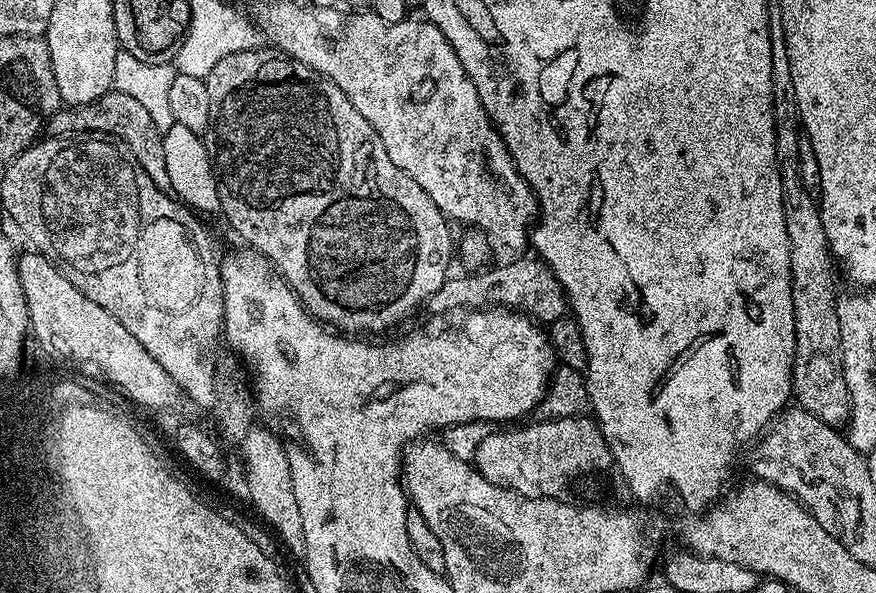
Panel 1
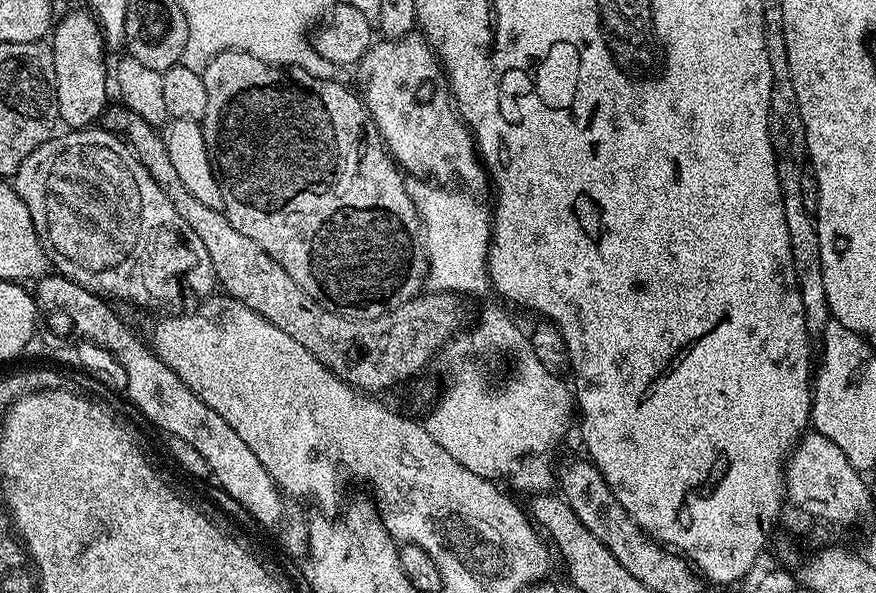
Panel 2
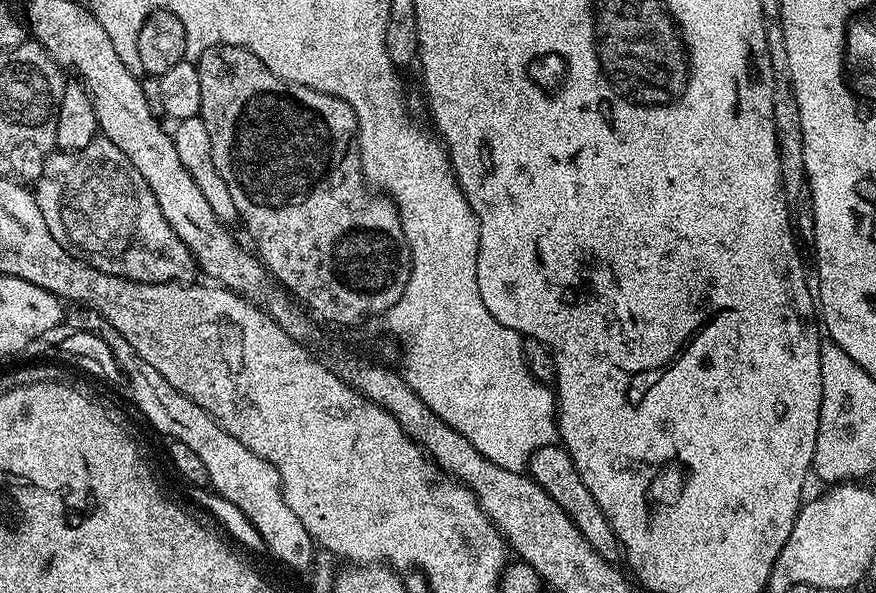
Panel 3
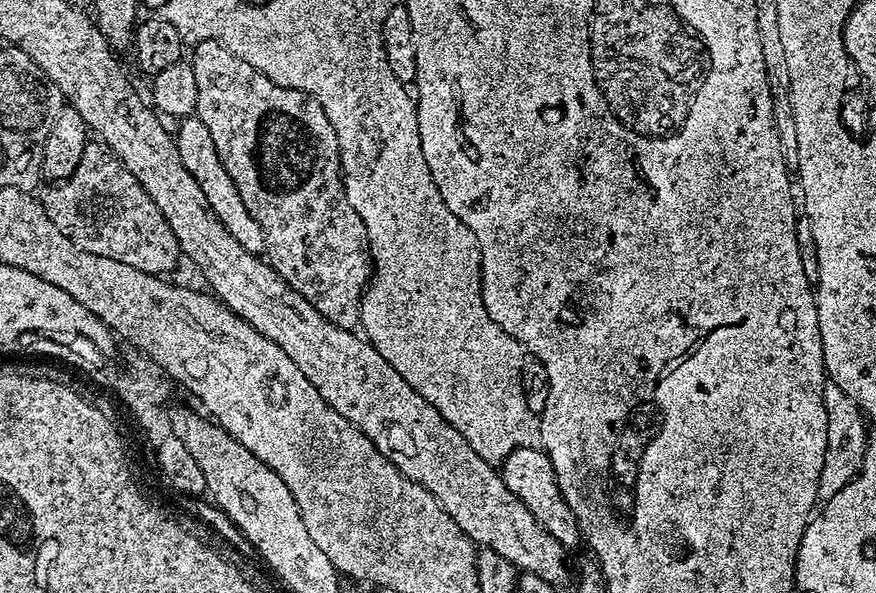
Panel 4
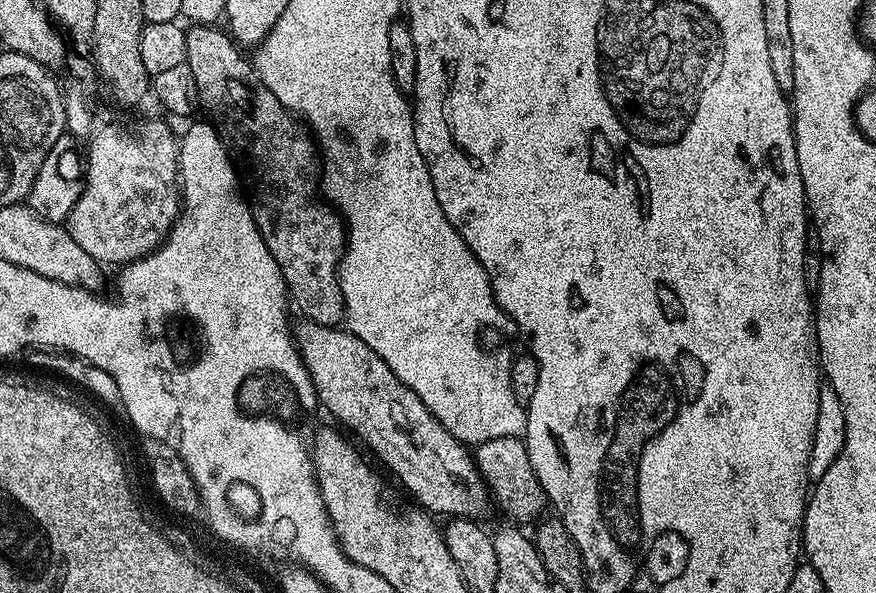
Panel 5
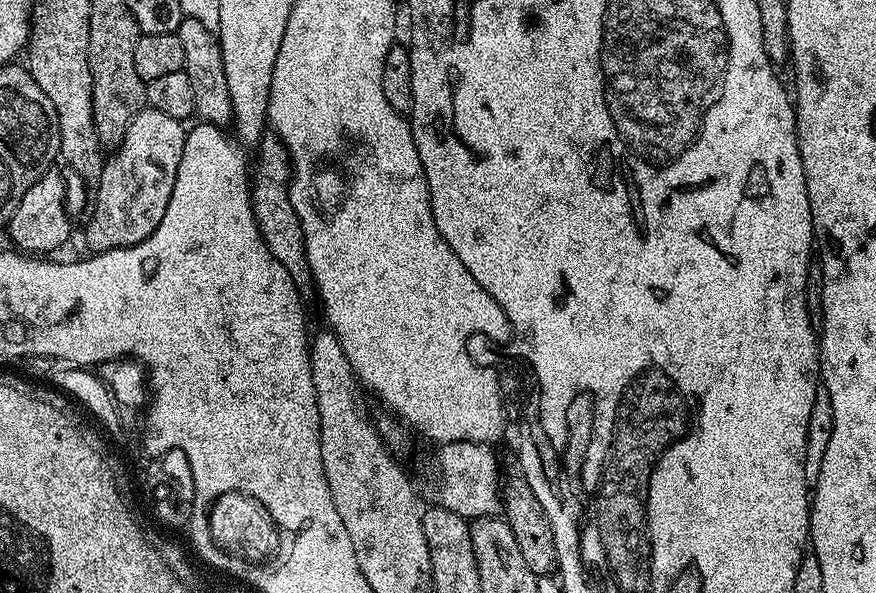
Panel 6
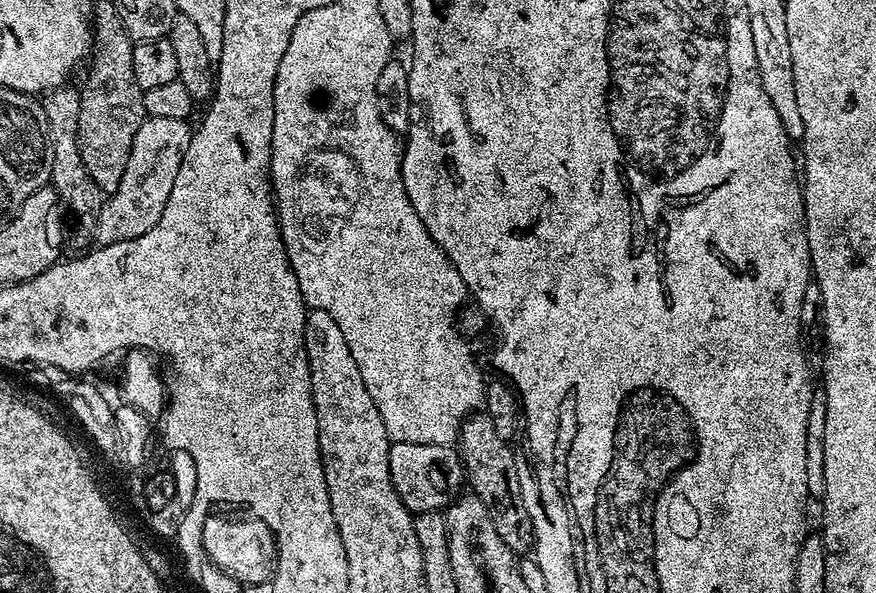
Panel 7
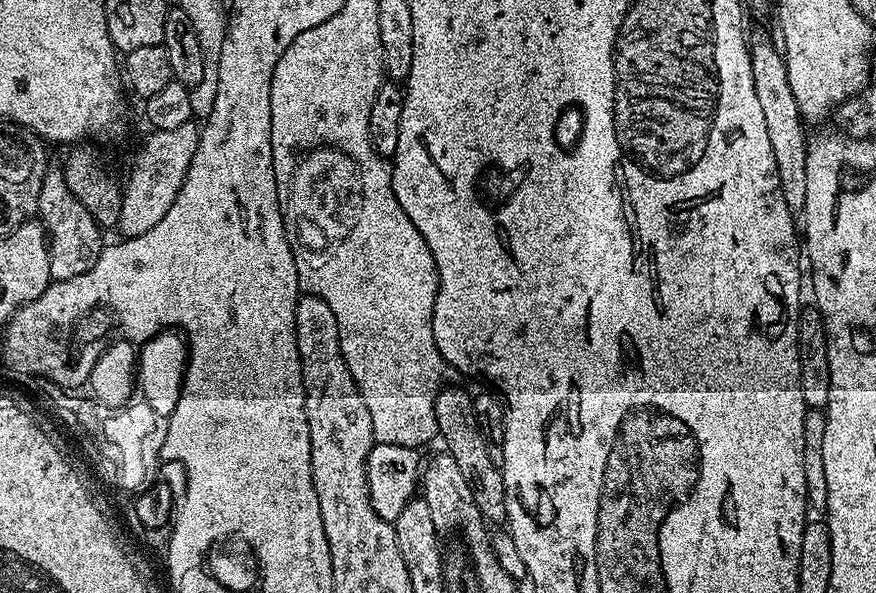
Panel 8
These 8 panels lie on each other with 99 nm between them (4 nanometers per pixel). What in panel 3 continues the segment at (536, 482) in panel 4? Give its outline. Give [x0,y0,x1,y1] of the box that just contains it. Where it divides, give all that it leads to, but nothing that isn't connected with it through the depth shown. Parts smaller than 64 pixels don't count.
[526,442,618,561]

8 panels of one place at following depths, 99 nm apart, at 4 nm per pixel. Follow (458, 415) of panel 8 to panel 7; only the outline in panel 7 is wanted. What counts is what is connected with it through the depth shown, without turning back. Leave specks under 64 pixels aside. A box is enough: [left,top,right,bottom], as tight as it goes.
[458,411,534,554]

